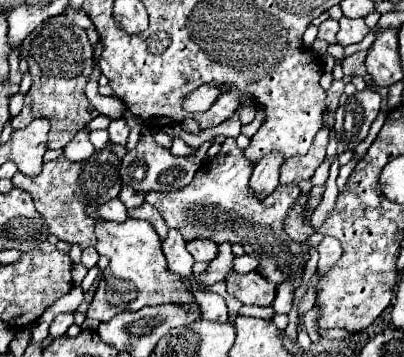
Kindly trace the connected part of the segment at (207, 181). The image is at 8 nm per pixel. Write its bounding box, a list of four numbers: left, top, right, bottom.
[145,138,303,286]

